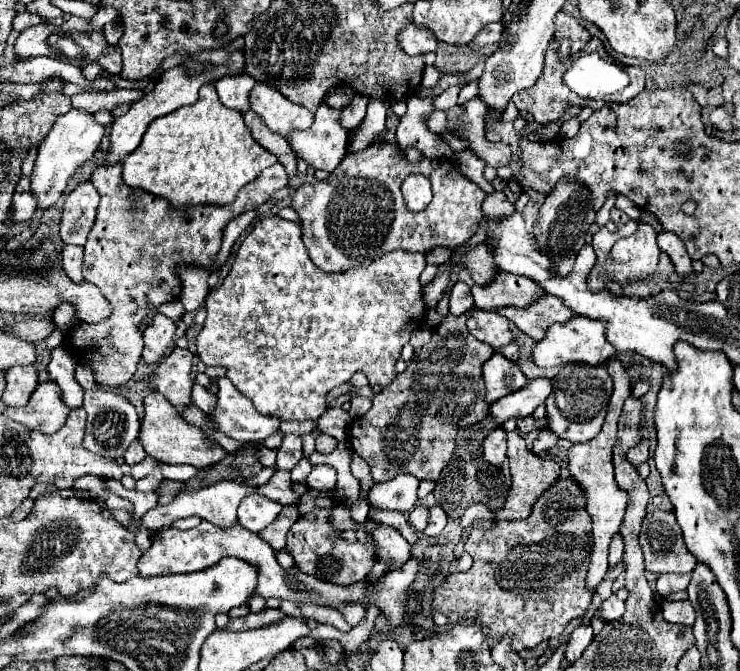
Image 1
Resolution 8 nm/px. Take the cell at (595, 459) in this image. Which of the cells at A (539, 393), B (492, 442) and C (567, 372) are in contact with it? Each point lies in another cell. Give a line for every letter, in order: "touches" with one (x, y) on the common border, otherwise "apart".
A: apart
B: apart
C: touches (606, 408)

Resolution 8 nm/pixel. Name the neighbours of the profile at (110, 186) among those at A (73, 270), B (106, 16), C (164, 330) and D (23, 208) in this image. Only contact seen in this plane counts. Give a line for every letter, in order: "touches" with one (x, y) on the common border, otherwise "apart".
A: touches (82, 263)
B: apart
C: touches (142, 344)
D: apart

